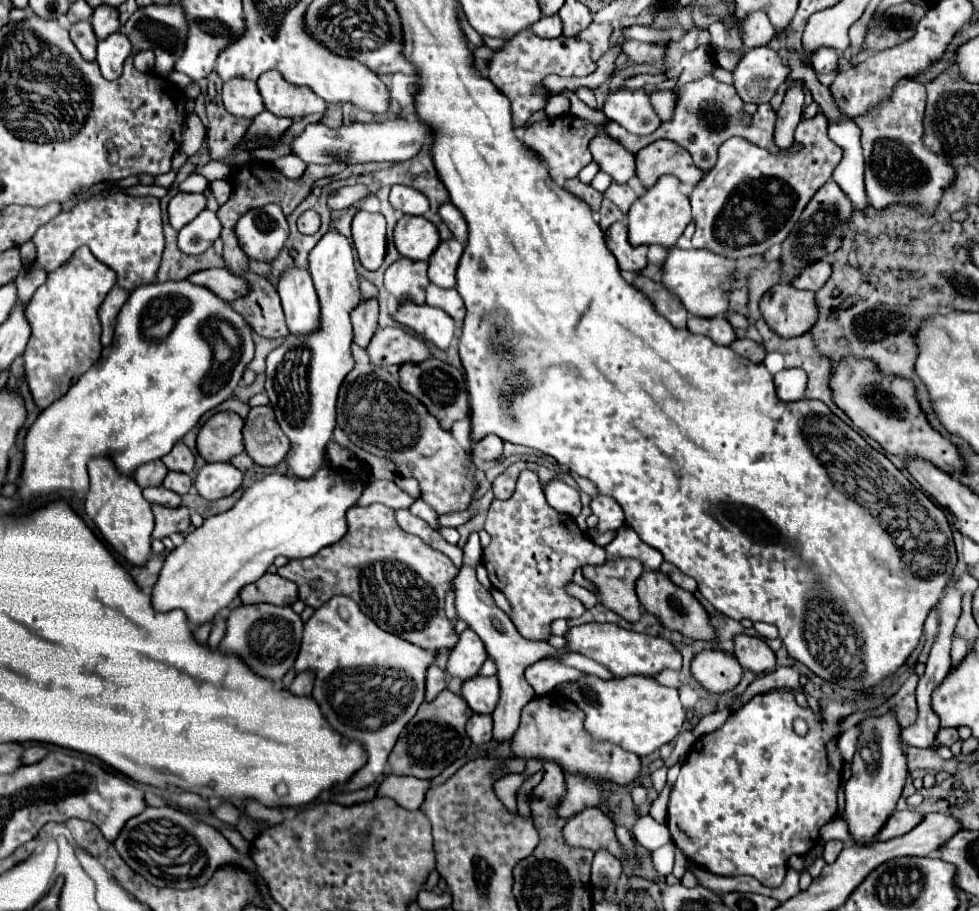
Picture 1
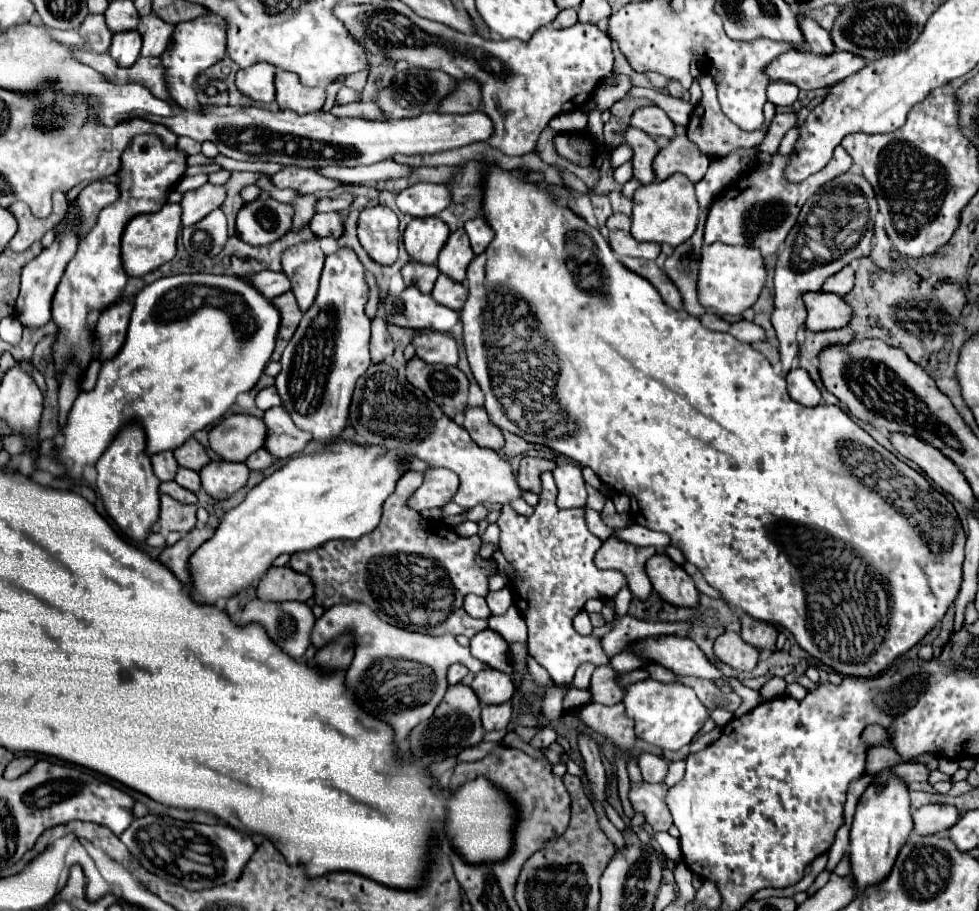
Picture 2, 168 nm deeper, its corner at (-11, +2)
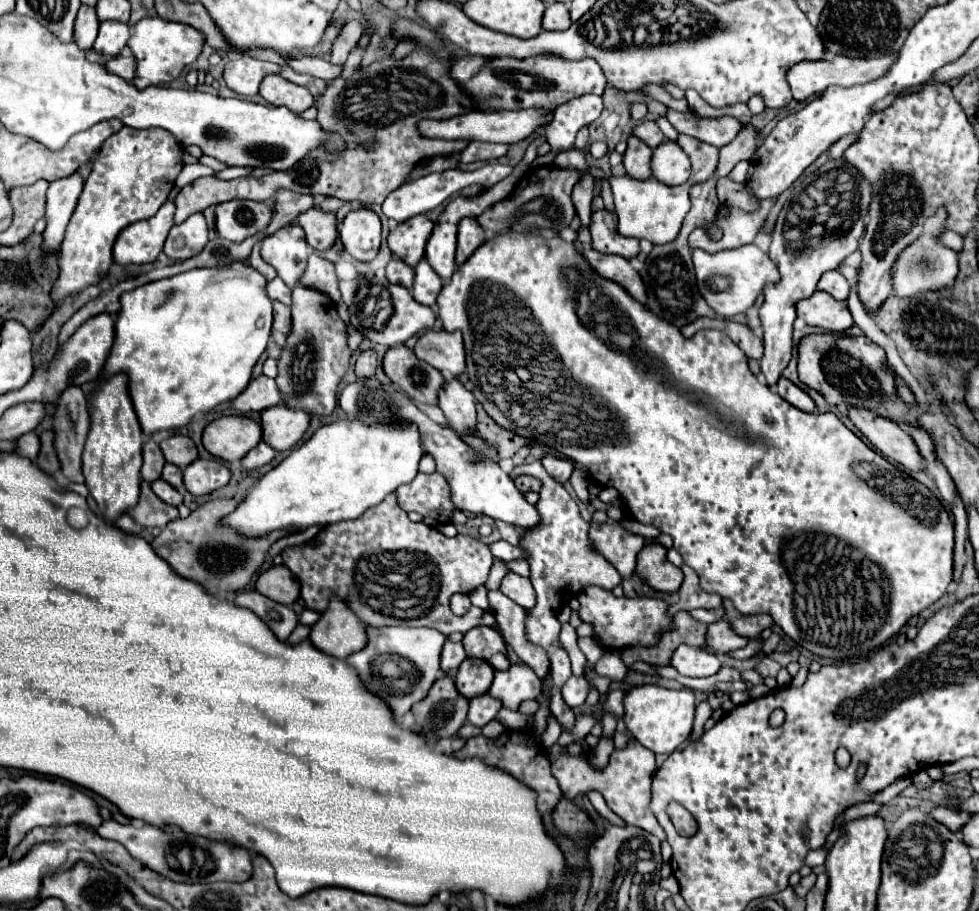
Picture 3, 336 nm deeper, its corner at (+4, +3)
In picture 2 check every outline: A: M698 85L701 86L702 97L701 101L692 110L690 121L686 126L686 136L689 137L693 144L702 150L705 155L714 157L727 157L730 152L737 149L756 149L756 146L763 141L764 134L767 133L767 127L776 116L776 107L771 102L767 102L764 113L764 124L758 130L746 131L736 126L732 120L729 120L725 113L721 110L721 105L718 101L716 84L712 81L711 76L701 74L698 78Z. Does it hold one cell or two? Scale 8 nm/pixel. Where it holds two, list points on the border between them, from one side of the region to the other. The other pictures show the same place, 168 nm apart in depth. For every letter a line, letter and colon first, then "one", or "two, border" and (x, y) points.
A: one

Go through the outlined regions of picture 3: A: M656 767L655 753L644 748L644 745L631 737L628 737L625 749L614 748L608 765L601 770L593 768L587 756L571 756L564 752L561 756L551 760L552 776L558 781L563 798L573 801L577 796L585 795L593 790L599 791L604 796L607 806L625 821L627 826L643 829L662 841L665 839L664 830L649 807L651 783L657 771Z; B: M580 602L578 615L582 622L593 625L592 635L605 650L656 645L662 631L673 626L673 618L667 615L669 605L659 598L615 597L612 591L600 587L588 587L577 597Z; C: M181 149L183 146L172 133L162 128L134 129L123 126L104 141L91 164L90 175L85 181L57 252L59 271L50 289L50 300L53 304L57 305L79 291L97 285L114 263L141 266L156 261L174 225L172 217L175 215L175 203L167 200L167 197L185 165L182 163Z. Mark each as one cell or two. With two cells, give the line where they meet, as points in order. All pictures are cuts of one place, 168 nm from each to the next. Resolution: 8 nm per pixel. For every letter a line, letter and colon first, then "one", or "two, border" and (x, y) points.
A: one
B: one
C: two, border (166, 199), (154, 214), (131, 222), (116, 236), (112, 246), (112, 259), (115, 262)

